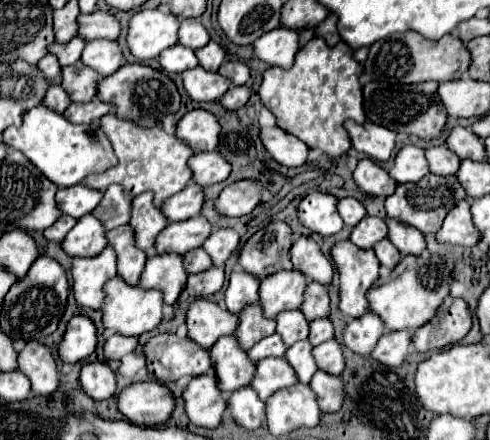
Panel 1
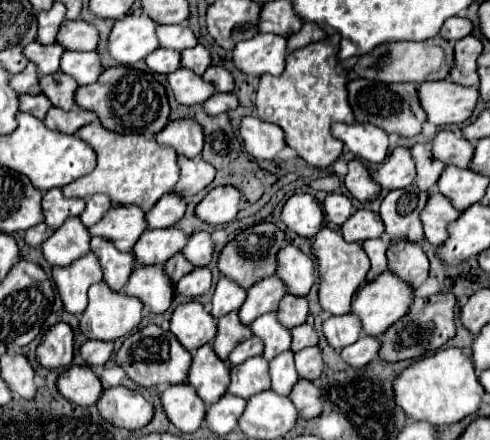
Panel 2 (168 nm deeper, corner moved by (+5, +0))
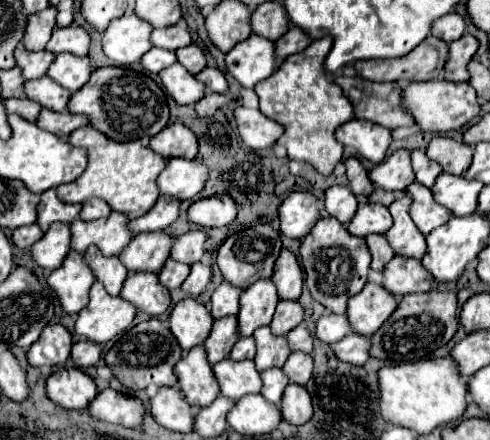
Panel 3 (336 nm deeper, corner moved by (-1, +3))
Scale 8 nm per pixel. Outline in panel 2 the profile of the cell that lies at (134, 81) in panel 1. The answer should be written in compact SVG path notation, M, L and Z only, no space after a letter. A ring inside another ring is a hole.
M130 66L108 68L94 84L80 86L76 92L76 104L96 112L104 128L120 134L156 134L168 124L170 114L166 88L154 78L154 74Z

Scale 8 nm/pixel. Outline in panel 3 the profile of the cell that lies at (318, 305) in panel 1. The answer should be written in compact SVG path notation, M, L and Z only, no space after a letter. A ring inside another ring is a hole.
M280 301L272 319L272 333L286 335L290 329L302 323L304 309L298 301Z

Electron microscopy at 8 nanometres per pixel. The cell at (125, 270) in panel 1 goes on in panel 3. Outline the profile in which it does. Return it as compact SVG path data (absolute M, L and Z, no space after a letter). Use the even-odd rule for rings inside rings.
M90 247L84 253L84 261L92 269L96 281L100 281L112 297L120 295L120 289L122 289L122 285L126 281L128 271L124 269L124 265L120 263L118 257L104 257L98 249Z

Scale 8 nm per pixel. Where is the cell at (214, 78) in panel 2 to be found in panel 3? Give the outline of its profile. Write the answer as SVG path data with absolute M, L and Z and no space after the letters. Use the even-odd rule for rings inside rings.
M202 69L198 75L196 75L198 81L202 81L206 85L208 91L214 91L214 93L226 93L228 91L228 85L226 85L226 79L224 79L224 73L220 69Z

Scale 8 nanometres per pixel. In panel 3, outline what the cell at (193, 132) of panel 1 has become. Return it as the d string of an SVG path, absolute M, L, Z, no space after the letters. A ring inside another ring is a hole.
M174 123L164 127L156 137L152 137L150 147L164 159L172 157L194 159L198 153L198 139L188 127L184 127L182 123Z

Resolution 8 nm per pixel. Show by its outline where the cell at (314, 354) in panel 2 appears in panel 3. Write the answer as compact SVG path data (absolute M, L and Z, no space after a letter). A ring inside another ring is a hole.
M292 353L288 361L284 363L282 371L290 379L290 383L306 385L306 381L312 377L312 355L304 353Z

